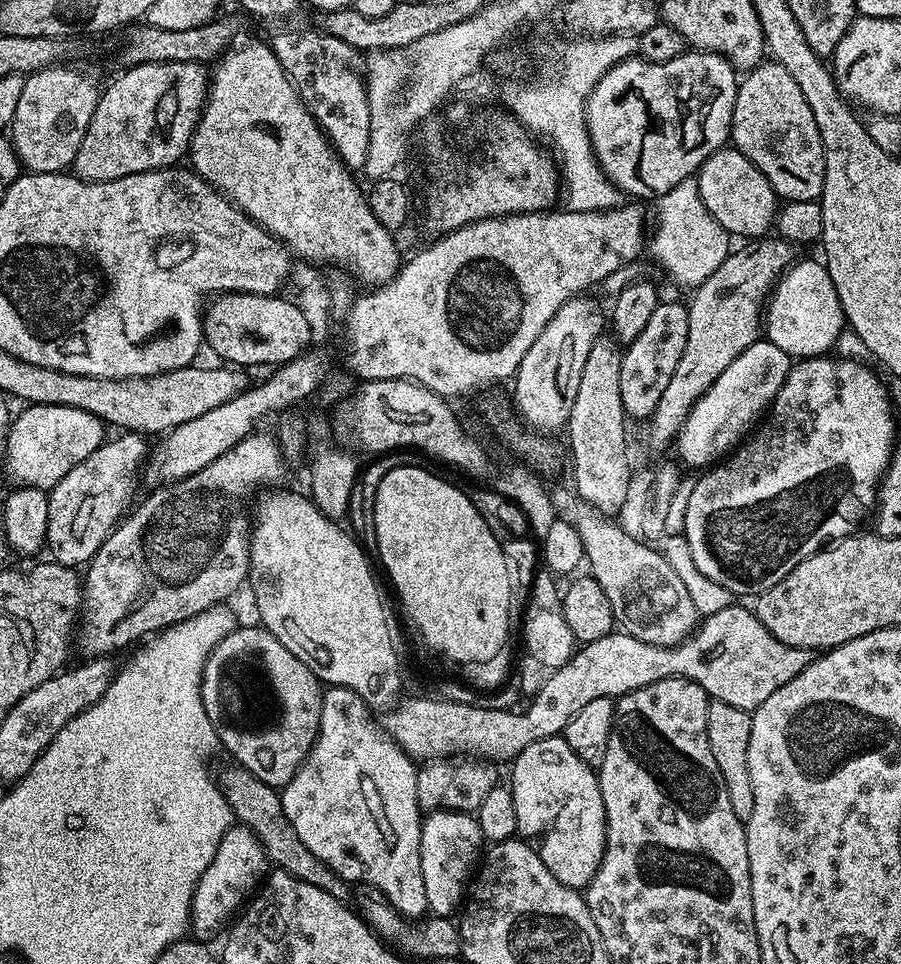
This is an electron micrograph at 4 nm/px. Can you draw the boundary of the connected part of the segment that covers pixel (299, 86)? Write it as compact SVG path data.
M288 20L276 28L270 39L270 47L284 72L292 79L292 85L300 100L317 124L321 132L328 138L329 144L335 148L341 160L352 170L363 169L366 162L366 146L370 146L370 106L368 105L368 78L366 75L366 56L360 49L342 42L342 38L334 38L321 32L319 27L300 28L296 20Z

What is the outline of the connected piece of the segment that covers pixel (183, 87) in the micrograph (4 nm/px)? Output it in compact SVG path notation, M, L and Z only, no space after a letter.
M154 62L153 64L133 64L117 78L97 99L90 126L83 136L82 145L73 160L73 173L82 180L112 181L138 174L153 172L156 168L170 168L181 163L189 151L192 135L200 114L204 111L204 101L208 98L210 76L198 64L186 62Z

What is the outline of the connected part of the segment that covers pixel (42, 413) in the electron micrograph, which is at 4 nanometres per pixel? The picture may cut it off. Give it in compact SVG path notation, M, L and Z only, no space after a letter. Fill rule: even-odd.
M33 404L23 409L25 412L15 417L12 429L8 432L8 445L2 453L4 468L16 486L26 488L43 488L51 490L60 479L64 478L74 466L78 466L84 459L98 450L100 444L106 440L106 425L94 414L86 410L78 410L70 406L54 406L53 404Z

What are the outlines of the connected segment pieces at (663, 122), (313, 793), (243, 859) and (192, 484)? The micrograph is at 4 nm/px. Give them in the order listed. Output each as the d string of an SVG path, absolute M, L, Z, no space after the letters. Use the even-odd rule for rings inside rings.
M685 50L672 60L667 60L661 64L649 64L646 60L639 58L627 58L619 60L612 68L598 78L598 82L592 87L592 92L588 95L588 100L584 103L584 114L586 116L586 126L588 127L588 137L592 143L592 152L596 160L600 163L600 168L607 174L608 179L616 185L621 193L636 196L640 192L640 184L648 192L653 192L653 197L664 196L671 188L684 183L699 169L707 156L717 152L719 148L725 147L730 136L732 127L732 107L736 97L738 87L738 72L732 67L732 63L724 56L719 56L717 52L706 52L703 50Z
M332 686L321 695L320 721L318 722L318 730L316 731L316 741L312 743L312 748L308 751L308 756L300 763L300 769L296 771L292 781L289 784L285 784L280 792L282 810L286 814L290 826L294 826L294 834L298 834L298 838L302 838L302 846L306 846L306 850L310 850L310 854L317 856L341 880L345 882L360 880L356 882L370 888L375 888L377 892L386 897L388 903L400 913L401 917L409 918L408 916L420 915L420 917L423 917L428 912L428 903L426 902L426 882L422 882L422 866L420 865L422 809L416 797L416 773L418 768L412 757L406 755L397 746L395 740L388 735L383 727L375 728L372 725L372 720L368 715L370 715L370 712L364 700L358 694L354 694L354 690Z
M243 826L229 828L210 866L206 866L202 878L196 883L196 889L192 895L191 935L201 942L208 942L211 941L211 936L218 935L220 931L223 933L229 921L241 911L249 893L265 879L269 864L264 848L254 838L249 828ZM224 923L226 923L225 928Z
M261 430L253 431L251 436L246 437L242 442L238 442L226 454L222 454L222 458L218 458L214 462L210 462L210 466L206 466L202 470L198 470L194 474L190 474L181 480L174 480L170 484L157 487L144 501L140 504L140 509L127 518L121 519L120 522L112 529L111 534L106 538L106 542L102 542L102 546L94 553L92 559L86 565L86 575L82 580L82 619L78 624L78 644L80 640L80 648L88 658L104 658L108 652L116 652L119 648L124 648L127 644L135 645L137 642L143 641L145 638L151 637L157 632L163 632L169 628L171 624L182 622L186 618L194 618L198 614L202 614L202 610L213 608L216 604L224 604L227 596L232 596L248 579L248 542L250 539L250 508L247 508L248 499L252 496L252 491L259 484L268 484L264 486L276 486L280 479L284 476L284 460L285 453L282 451L281 445L278 443L277 437L267 436Z

